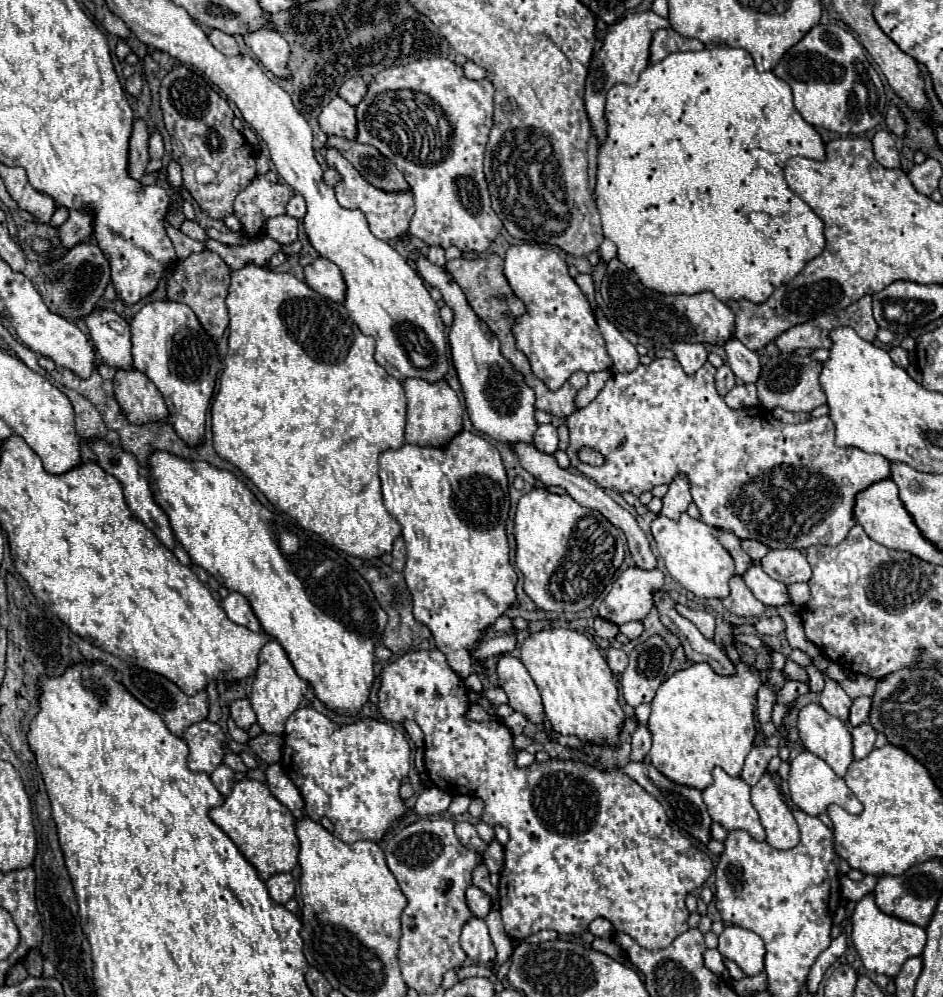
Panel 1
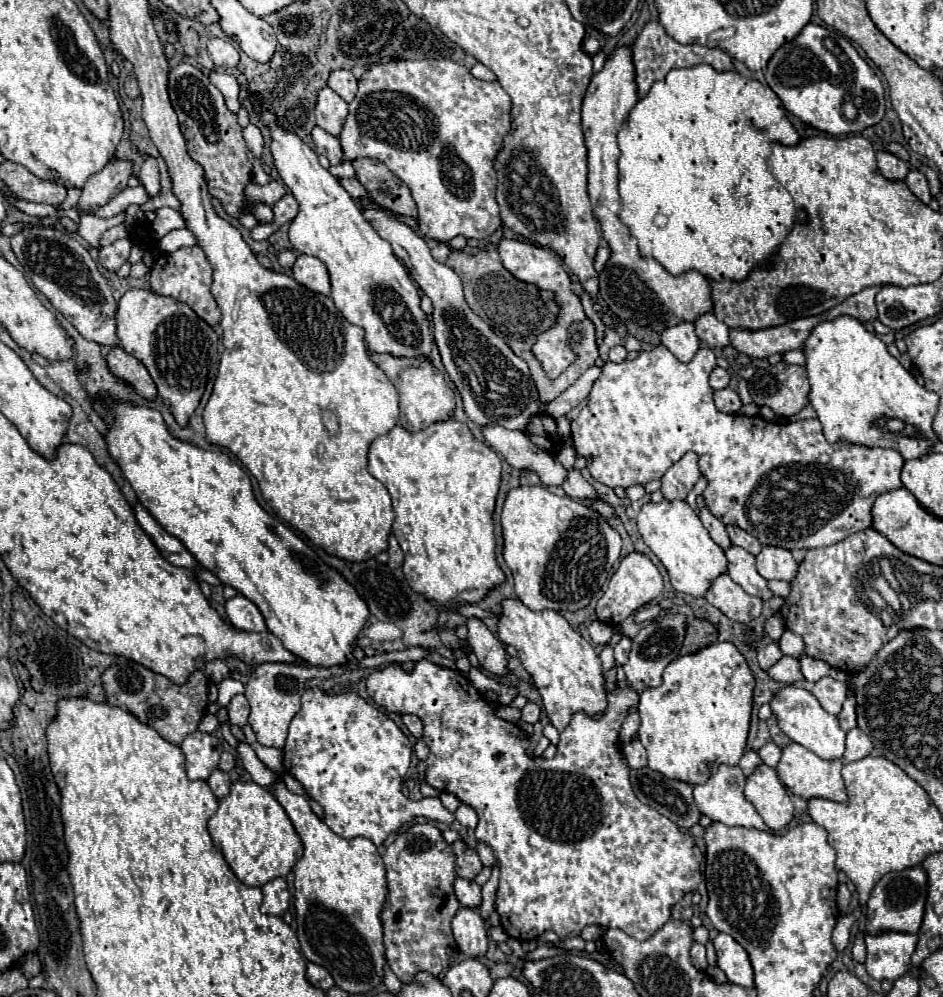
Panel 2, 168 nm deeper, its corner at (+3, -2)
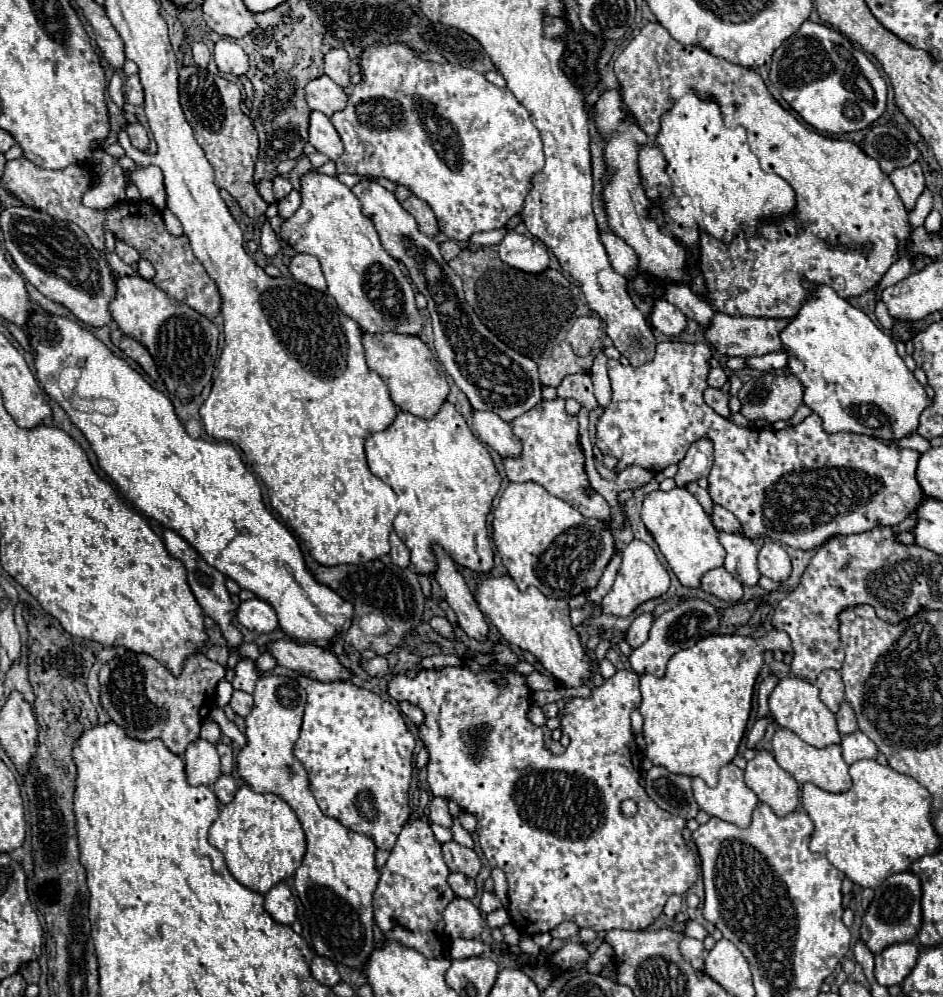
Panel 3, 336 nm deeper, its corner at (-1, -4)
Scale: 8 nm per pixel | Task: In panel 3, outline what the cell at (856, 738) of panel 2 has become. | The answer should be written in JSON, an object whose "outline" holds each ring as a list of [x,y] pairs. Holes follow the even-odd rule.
{"outline":[[[861,731],[845,735],[841,741],[841,749],[847,765],[853,765],[855,761],[861,761],[861,759],[875,759],[877,755],[877,745]]]}

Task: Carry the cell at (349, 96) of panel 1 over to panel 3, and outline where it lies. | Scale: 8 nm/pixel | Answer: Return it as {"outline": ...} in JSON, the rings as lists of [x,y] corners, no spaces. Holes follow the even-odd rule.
{"outline":[[[331,49],[325,55],[325,75],[331,77],[339,87],[347,89],[351,85],[351,77],[349,77],[349,55],[343,49]]]}

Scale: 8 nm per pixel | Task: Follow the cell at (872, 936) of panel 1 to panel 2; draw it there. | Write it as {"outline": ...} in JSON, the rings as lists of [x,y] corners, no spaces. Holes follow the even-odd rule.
{"outline":[[[883,933],[865,937],[867,945],[867,973],[877,981],[895,981],[911,971],[911,955],[917,945],[917,935],[911,933]]]}

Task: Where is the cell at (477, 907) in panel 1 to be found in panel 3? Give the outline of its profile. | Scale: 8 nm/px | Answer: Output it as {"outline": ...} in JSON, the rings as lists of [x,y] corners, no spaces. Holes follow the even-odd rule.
{"outline":[[[451,873],[449,875],[449,885],[453,889],[453,893],[461,899],[473,899],[475,893],[477,893],[477,887],[475,887],[475,881],[473,879],[467,879],[463,873]]]}

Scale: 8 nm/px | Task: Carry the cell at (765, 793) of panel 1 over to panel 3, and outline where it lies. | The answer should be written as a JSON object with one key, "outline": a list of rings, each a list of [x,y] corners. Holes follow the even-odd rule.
{"outline":[[[757,749],[755,759],[747,763],[745,785],[761,803],[769,805],[777,817],[789,815],[799,803],[799,783],[783,771],[765,749]]]}

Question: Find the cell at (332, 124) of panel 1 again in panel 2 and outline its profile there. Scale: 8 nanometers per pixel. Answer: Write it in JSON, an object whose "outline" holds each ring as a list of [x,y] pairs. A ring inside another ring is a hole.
{"outline":[[[323,87],[319,89],[319,95],[317,95],[315,117],[317,117],[319,127],[323,127],[327,133],[337,137],[347,117],[347,103],[333,89]]]}

